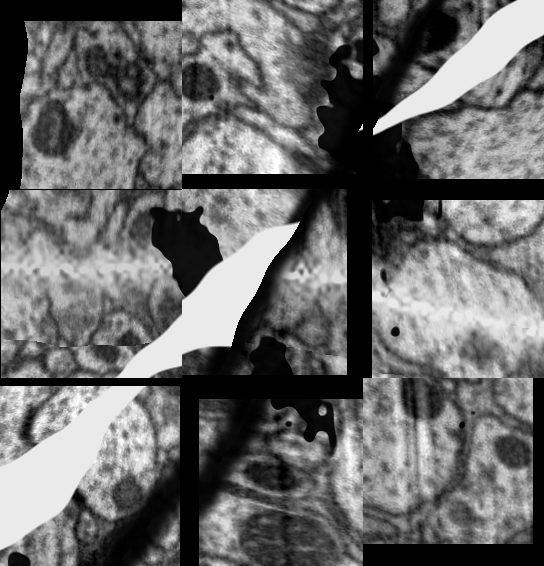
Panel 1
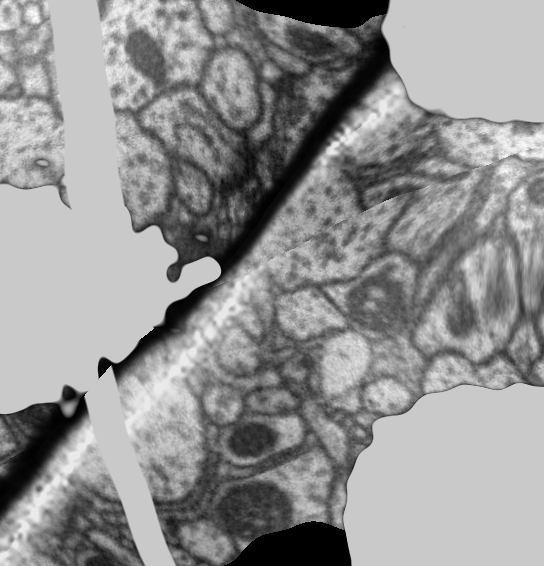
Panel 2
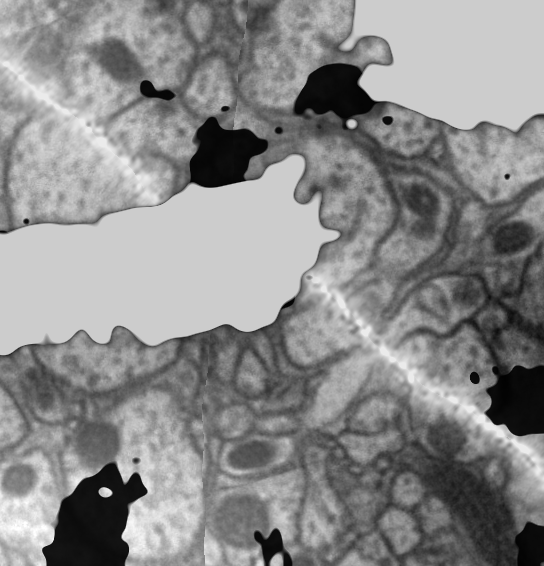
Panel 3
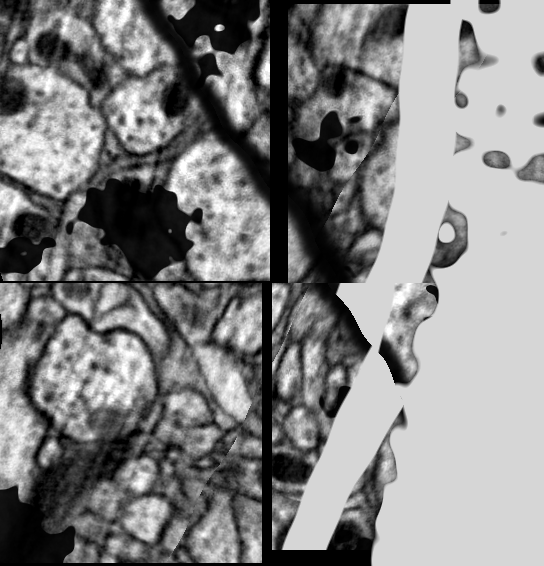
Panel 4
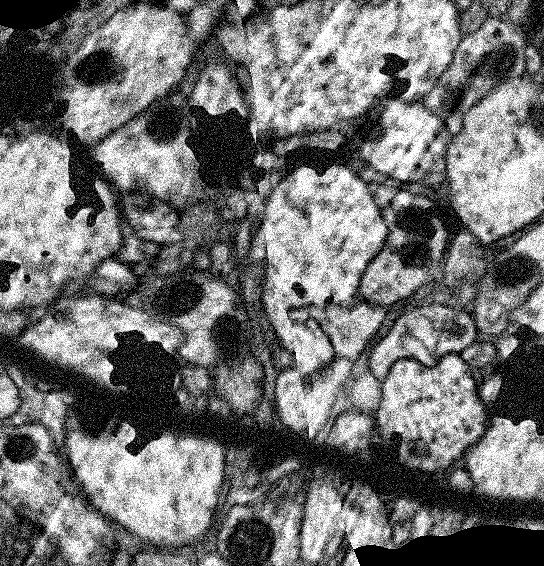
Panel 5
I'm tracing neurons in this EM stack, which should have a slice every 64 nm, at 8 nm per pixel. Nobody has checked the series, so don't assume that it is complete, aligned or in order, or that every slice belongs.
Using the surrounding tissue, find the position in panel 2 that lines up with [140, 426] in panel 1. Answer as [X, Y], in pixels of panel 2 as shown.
[438, 380]

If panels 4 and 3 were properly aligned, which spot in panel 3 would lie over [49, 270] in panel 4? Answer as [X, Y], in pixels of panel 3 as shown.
[500, 278]

